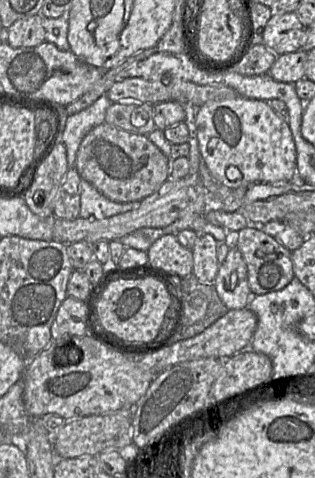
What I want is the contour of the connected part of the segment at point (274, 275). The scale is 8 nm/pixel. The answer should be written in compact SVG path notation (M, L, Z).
M248 226L238 231L237 248L247 265L248 283L253 294L261 295L281 290L293 279L292 252L266 234L260 226Z

